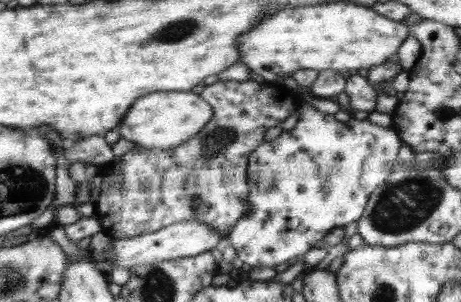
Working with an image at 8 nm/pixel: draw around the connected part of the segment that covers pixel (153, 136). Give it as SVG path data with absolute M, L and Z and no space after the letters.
M190 90L158 91L142 97L134 104L119 125L120 138L146 148L177 147L198 135L214 116L213 106Z

